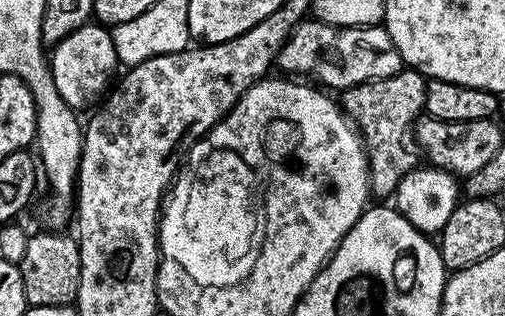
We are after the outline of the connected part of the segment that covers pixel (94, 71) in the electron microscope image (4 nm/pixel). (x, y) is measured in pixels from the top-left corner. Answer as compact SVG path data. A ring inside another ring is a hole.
M89 23L55 44L53 51L50 55L51 71L60 97L77 111L84 111L92 104L95 106L107 92L108 81L119 66L111 32L101 24Z

